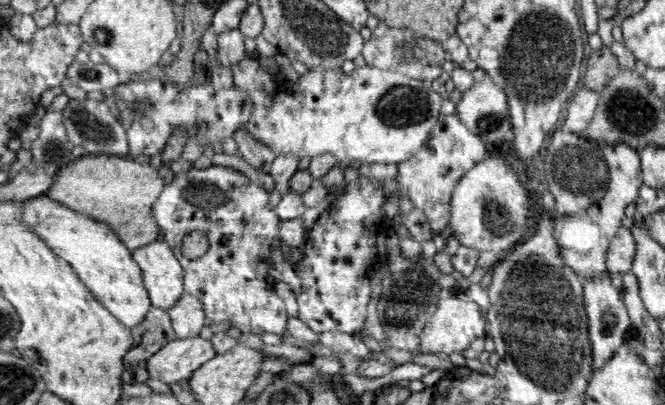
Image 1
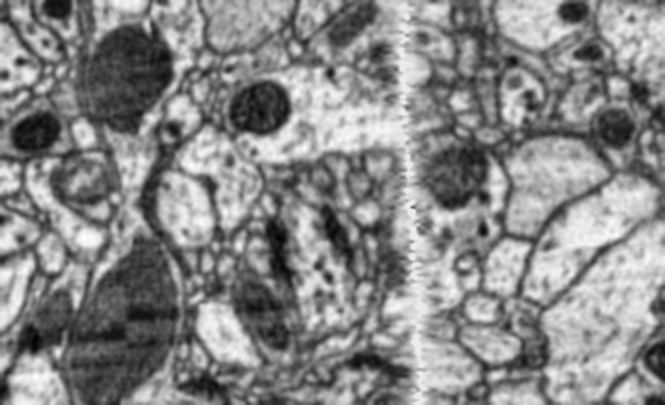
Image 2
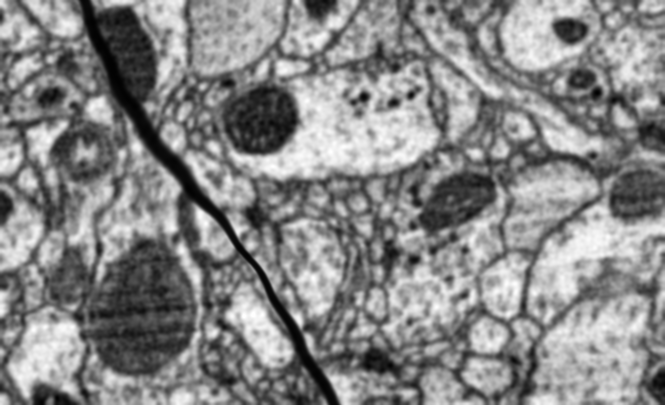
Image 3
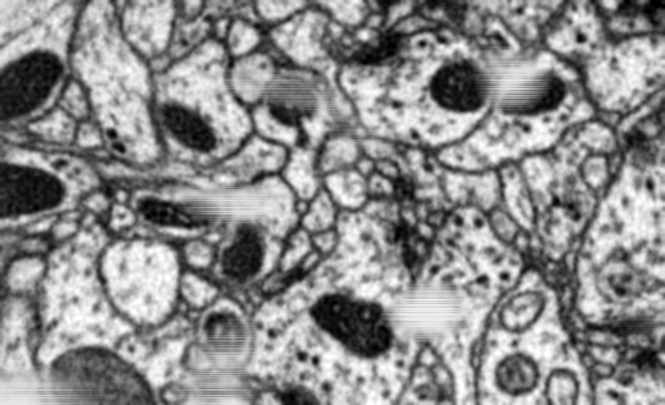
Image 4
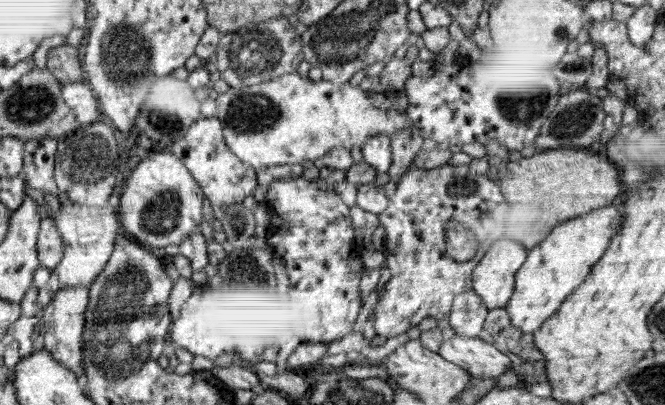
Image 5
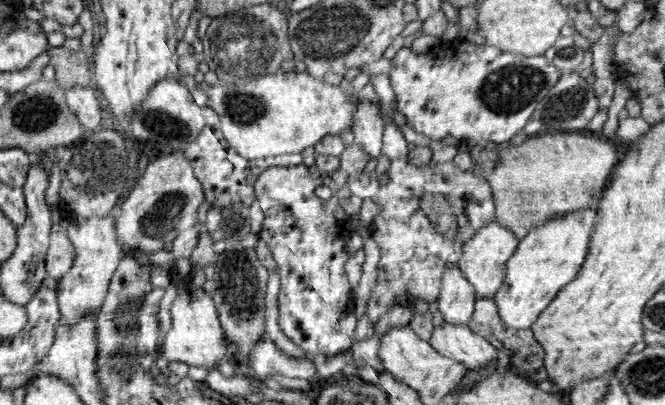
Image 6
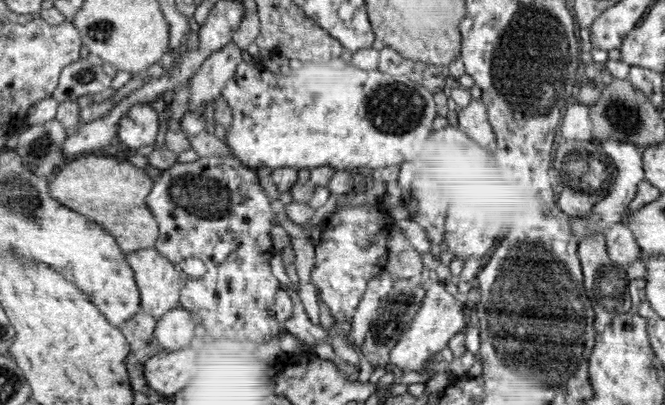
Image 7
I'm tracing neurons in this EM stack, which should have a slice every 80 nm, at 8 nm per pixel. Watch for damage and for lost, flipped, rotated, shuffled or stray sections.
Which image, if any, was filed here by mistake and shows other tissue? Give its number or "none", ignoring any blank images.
4

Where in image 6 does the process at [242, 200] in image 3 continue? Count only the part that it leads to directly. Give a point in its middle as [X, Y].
[227, 183]

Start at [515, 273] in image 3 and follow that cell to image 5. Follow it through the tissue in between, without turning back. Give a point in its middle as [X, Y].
[494, 277]

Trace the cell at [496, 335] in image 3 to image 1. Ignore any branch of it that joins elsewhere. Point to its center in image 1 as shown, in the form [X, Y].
[187, 317]

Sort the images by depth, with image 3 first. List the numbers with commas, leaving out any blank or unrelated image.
3, 7, 2, 1, 5, 6

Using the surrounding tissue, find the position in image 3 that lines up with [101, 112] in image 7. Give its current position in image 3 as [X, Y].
[558, 115]

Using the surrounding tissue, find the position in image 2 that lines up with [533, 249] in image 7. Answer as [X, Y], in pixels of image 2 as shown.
[139, 242]

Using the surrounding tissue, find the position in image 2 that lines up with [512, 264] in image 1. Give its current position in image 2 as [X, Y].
[157, 255]

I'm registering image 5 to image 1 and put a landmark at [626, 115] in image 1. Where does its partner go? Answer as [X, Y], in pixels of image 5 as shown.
[36, 109]

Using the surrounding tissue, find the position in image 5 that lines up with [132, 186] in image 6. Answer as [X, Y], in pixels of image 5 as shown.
[125, 177]

